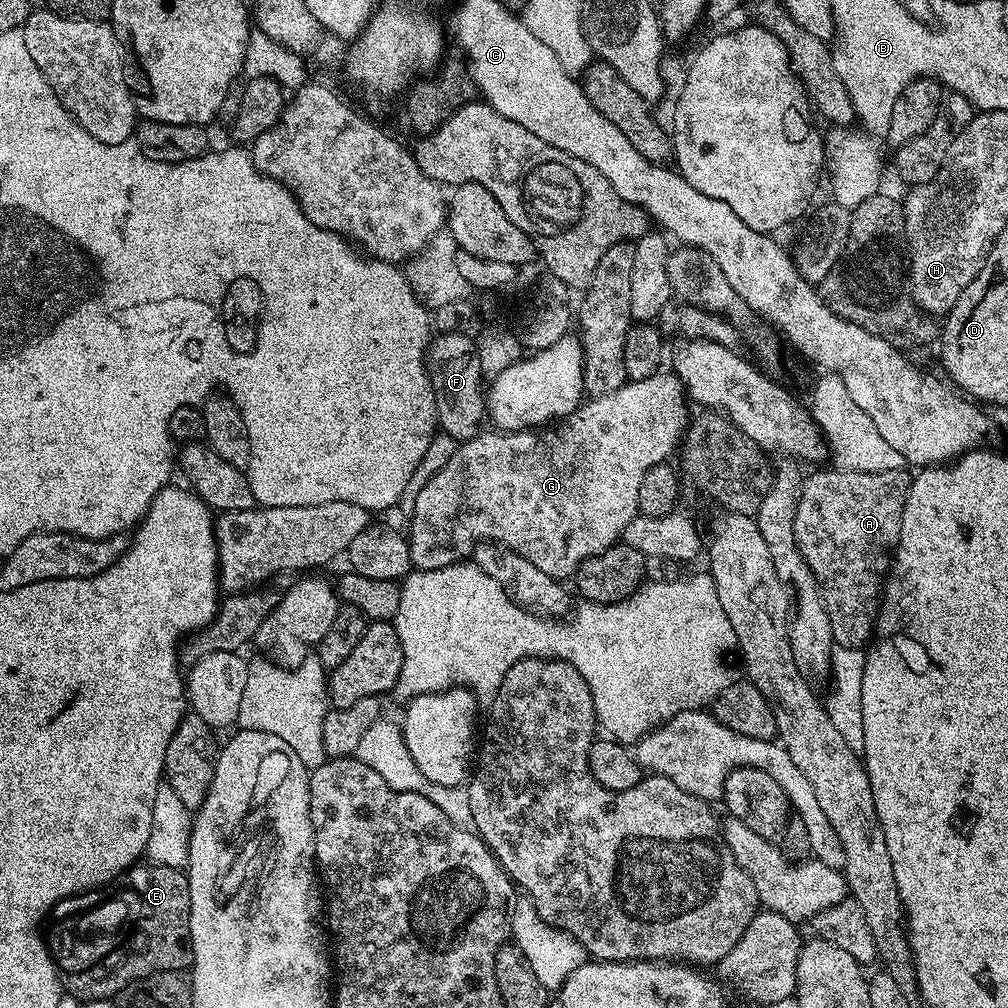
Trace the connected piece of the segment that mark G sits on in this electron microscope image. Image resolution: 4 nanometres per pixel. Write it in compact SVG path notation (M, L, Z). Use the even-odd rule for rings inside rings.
M661 370L655 376L645 380L628 380L622 387L610 394L581 403L580 407L575 408L559 427L548 426L543 430L526 432L484 430L474 438L457 443L454 454L448 459L446 466L442 466L442 470L438 470L438 474L434 474L434 478L430 482L426 482L426 486L422 486L420 493L411 501L412 534L410 533L408 544L413 565L420 570L434 570L442 566L459 564L465 558L473 555L477 544L495 542L522 554L522 558L528 558L530 562L534 562L534 566L538 566L538 570L550 574L550 578L564 582L567 581L567 576L568 579L575 577L577 566L586 562L586 558L594 558L594 554L602 554L602 550L606 550L621 539L626 526L630 526L632 519L639 513L638 486L642 486L642 478L645 476L646 470L650 470L650 466L665 463L669 459L668 455L675 446L677 449L685 435L690 423L689 401L686 399L684 384L680 381L679 376L667 371Z

